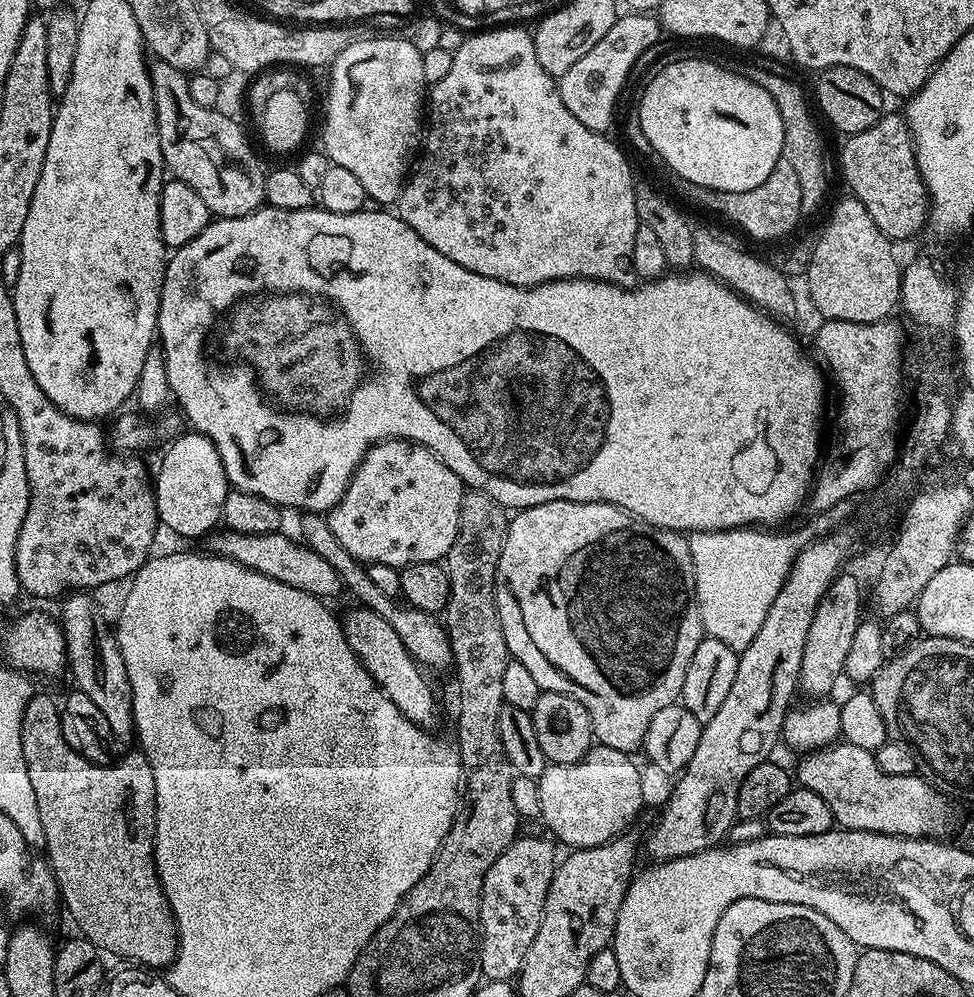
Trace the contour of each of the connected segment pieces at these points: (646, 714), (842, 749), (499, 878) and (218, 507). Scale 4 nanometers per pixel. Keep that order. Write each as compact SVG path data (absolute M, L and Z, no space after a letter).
M555 500L519 509L509 519L506 542L502 546L502 558L498 558L496 571L496 609L502 622L502 634L506 638L509 657L522 662L522 666L530 670L540 689L549 692L563 689L569 696L582 702L582 706L586 706L590 714L593 737L610 750L629 754L639 753L643 749L646 730L650 730L654 714L658 714L658 710L666 710L666 706L680 700L682 682L686 682L686 666L690 666L690 658L694 658L698 642L706 635L700 607L696 601L694 562L690 558L688 536L648 524L618 506L602 502Z
M847 742L831 744L829 748L821 748L819 752L810 752L804 760L794 768L794 776L799 787L814 790L826 806L830 806L833 821L841 829L850 832L877 832L887 836L919 836L921 838L944 838L948 827L952 824L952 808L948 805L949 797L936 791L923 776L895 776L884 773L876 761L876 753L862 750L862 746L854 746Z
M517 835L515 842L498 854L498 862L486 870L486 878L482 882L478 933L480 971L489 981L511 981L519 977L526 950L530 950L530 942L534 942L534 934L538 934L546 906L546 894L556 873L557 845L547 835L524 835Z
M188 430L165 448L168 449L160 460L160 469L154 472L159 523L163 527L165 524L176 536L207 537L221 523L222 502L226 502L226 494L230 491L228 475L216 444L209 436Z

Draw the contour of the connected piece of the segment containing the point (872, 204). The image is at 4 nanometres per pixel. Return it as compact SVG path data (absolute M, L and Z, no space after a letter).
M892 110L885 111L884 115L878 118L878 122L874 122L874 126L851 133L845 140L848 141L840 148L840 172L848 183L847 191L855 196L858 202L862 202L862 206L866 206L870 218L874 218L874 226L878 226L878 230L882 230L882 234L886 234L889 240L899 242L910 239L924 223L929 223L930 197L918 168L916 147L907 119L901 113L899 116Z

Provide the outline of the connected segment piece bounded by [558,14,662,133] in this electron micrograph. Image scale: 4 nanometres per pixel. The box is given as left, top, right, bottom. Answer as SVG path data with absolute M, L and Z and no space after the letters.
M628 14L621 15L610 26L610 30L590 50L590 54L578 58L570 70L566 70L564 76L559 77L560 93L562 102L566 102L566 110L595 132L607 133L608 127L612 124L612 119L616 116L616 99L620 96L620 91L624 88L624 83L628 80L628 75L632 72L632 67L636 64L636 59L662 36L659 19L652 14Z

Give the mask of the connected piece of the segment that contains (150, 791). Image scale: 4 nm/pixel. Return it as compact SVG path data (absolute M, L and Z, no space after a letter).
M40 726L40 730L28 730L28 748L24 752L26 758L26 770L30 770L30 782L34 786L34 798L38 798L38 814L42 814L42 830L44 831L44 848L46 859L52 866L52 872L56 876L56 885L60 888L60 900L68 907L74 923L80 927L79 935L83 939L94 942L97 948L105 953L113 952L116 956L125 956L140 966L147 966L152 970L164 970L171 965L176 956L176 920L172 917L172 911L168 905L166 894L160 885L160 879L156 873L156 791L154 790L154 774L143 751L135 750L129 756L117 759L111 764L92 764L75 752L66 742L62 730L52 732L52 726Z

